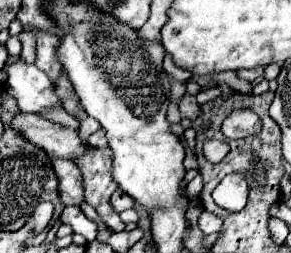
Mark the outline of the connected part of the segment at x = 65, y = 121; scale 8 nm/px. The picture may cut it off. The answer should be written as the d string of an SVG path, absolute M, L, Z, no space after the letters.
M43 110L39 116L47 118L47 120L53 120L53 122L57 122L57 124L61 124L61 126L73 128L73 130L77 130L77 128L79 128L79 122L77 122L71 114L63 112L63 110Z

